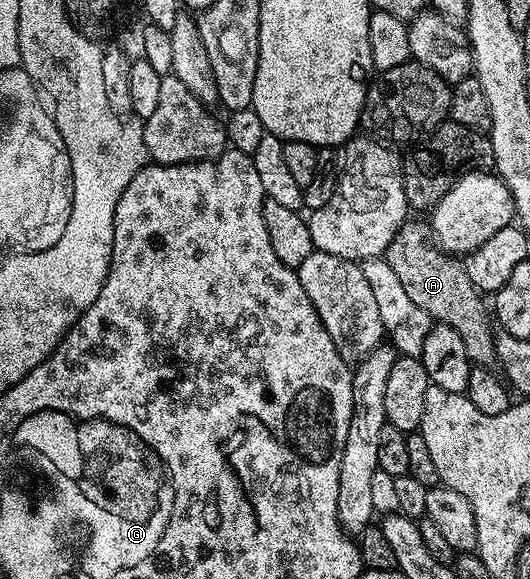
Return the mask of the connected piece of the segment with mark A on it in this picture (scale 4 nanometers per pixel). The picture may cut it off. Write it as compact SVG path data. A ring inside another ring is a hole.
M407 220L403 222L394 239L388 244L384 257L392 268L392 272L396 272L400 284L404 284L404 292L408 292L408 300L412 300L416 308L424 308L424 312L428 312L428 316L435 323L443 322L448 324L448 328L456 328L456 332L460 332L460 340L464 340L464 349L468 351L468 356L474 366L490 368L495 365L494 336L496 330L492 325L487 303L486 306L482 303L483 295L474 287L472 280L468 280L465 265L457 257L436 248L432 241L432 231L425 221Z

